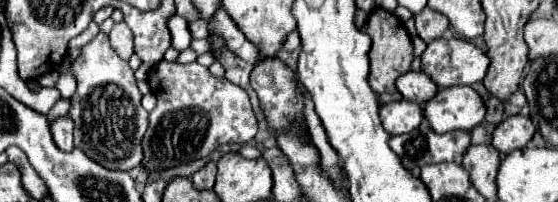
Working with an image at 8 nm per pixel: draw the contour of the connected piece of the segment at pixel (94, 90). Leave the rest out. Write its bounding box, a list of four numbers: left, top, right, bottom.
[70,33,148,171]

